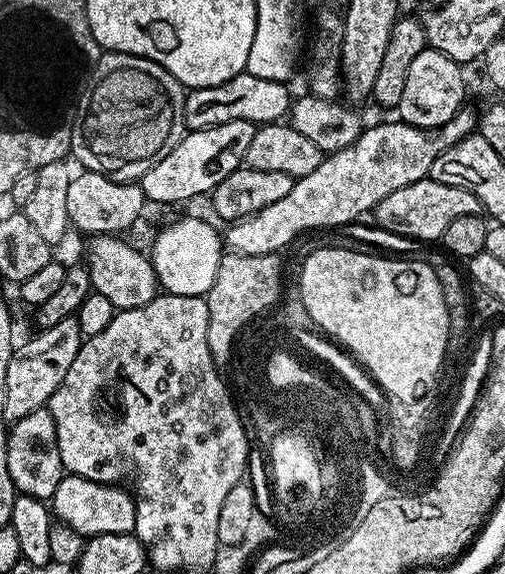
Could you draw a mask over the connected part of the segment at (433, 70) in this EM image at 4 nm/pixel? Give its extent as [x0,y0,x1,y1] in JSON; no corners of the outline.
[397,46,464,128]

